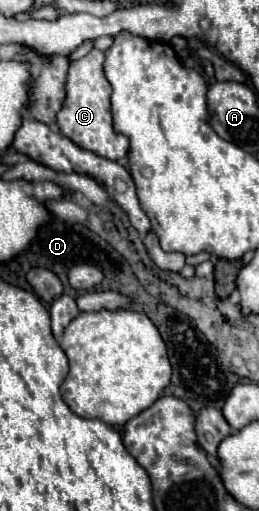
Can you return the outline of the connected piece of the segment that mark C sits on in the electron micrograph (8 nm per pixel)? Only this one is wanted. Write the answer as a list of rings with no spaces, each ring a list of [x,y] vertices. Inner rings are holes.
[[[92,50],[84,58],[70,62],[68,76],[66,76],[66,88],[64,88],[66,100],[62,104],[62,110],[56,114],[56,124],[60,128],[60,134],[70,138],[80,148],[118,162],[126,158],[130,142],[126,136],[114,132],[112,128],[112,114],[110,114],[112,86],[104,76],[102,64],[104,64],[104,52],[100,50]]]

